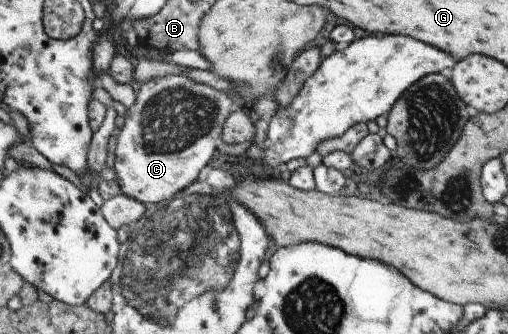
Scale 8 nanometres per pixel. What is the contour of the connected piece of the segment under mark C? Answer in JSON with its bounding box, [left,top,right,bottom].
[110,74,230,206]

